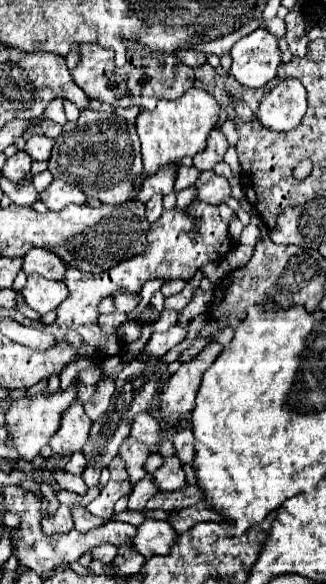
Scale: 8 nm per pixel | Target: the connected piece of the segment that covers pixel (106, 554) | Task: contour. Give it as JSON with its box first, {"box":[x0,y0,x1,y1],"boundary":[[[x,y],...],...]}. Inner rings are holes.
{"box":[91,545,117,563],"boundary":[[[99,545],[95,551],[91,551],[91,557],[101,561],[101,563],[111,563],[117,555],[117,547],[113,545]]]}

